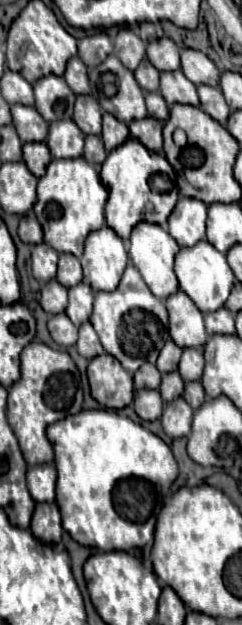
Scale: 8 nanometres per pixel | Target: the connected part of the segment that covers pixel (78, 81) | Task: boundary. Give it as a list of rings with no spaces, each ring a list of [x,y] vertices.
[[[77,56],[69,58],[63,78],[65,78],[65,82],[69,84],[69,88],[71,88],[75,94],[87,94],[87,92],[89,92],[87,66],[85,66]]]

